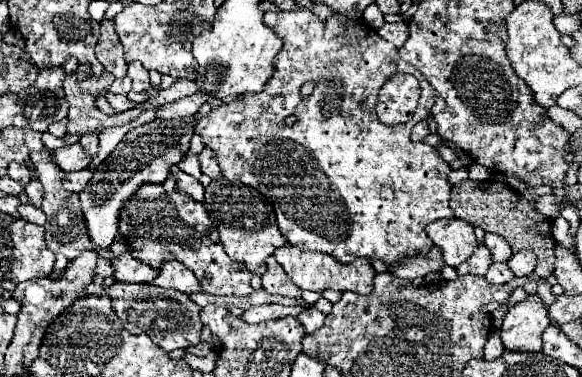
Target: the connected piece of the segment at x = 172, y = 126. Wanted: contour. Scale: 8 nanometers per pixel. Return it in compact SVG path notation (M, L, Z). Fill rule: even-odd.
M188 115L170 121L158 121L150 125L136 127L130 131L116 149L98 165L92 179L88 181L86 189L78 195L82 201L82 211L86 217L88 233L100 247L110 247L116 233L118 233L118 211L122 203L134 195L138 185L142 183L164 183L170 175L170 167L178 165L180 159L190 149L190 139L194 135L198 117Z

